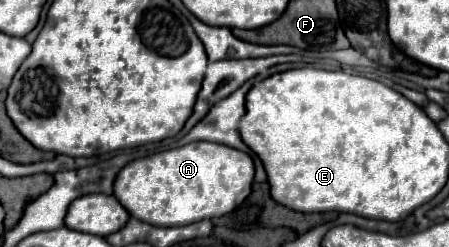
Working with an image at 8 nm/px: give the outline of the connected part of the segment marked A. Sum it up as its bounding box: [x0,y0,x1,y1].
[113,141,253,225]

